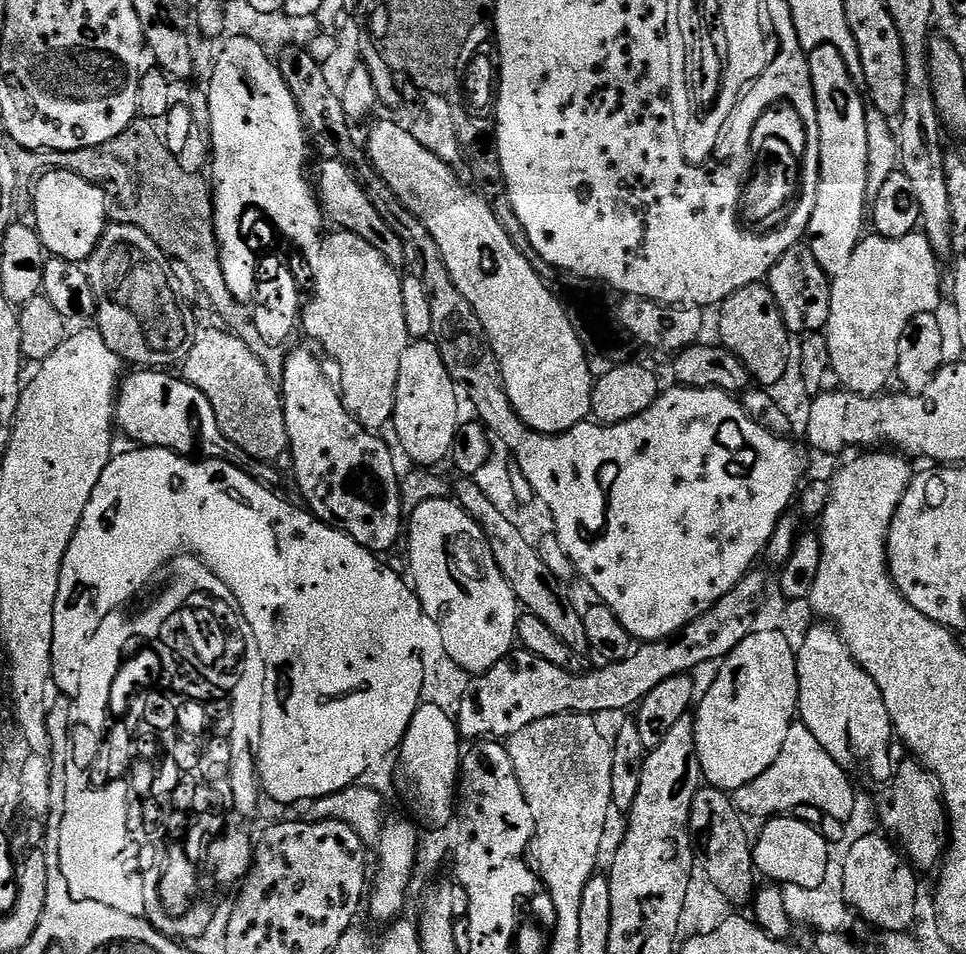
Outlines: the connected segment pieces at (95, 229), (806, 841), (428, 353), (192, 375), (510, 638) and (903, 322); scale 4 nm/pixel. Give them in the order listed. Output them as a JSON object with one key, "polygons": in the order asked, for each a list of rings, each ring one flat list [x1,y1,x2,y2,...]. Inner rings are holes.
{"polygons":[[[45,171,43,175,35,181,36,193,32,196,32,204,36,207,36,222,34,229,40,238,43,247,47,249,57,260,65,262,84,262,88,255,98,246,105,228,110,221,108,218,108,199,97,184,92,184,86,178,79,177,78,174,65,171]],[[779,815,769,819,760,837,752,844,752,858,755,871,765,881,790,887,814,887,829,868,830,852,828,840,818,829,804,820,795,820,795,815]],[[431,339,417,340,409,343,408,349,402,354,402,366,398,366,398,386,396,387,396,410,394,413,394,425,396,424,396,436,404,447,404,452,413,460,416,466,433,466,440,459,447,457,452,451,452,443,458,431,456,415,460,412,460,404,456,401,458,393,457,384,454,383,437,345]],[[227,330,220,332,204,332,192,341,192,349,182,361,183,379,194,385,201,394,210,402,210,410,214,410,214,418,218,418,218,426,226,439,238,450,247,454,249,460,262,460,265,462,276,462,280,455,289,451,289,443,286,430,286,418,284,417,283,402,281,400,281,389,277,381,256,380,260,376,260,360,257,353,248,347],[248,368,248,376,252,380,239,380,236,375]],[[455,499,430,500,418,506,413,516,406,520,406,544,407,540,408,564,412,567,411,579,419,607,438,628,446,652,469,674,489,672,517,643,518,601,490,550,490,542,480,529,480,523]],[[919,231,893,240,868,234,854,250,846,270,834,277,827,346,831,371,836,371,847,391,879,397,887,389,888,379,896,376,898,346,906,326,918,314,939,309,940,264,935,259,939,260,930,254]]]}

